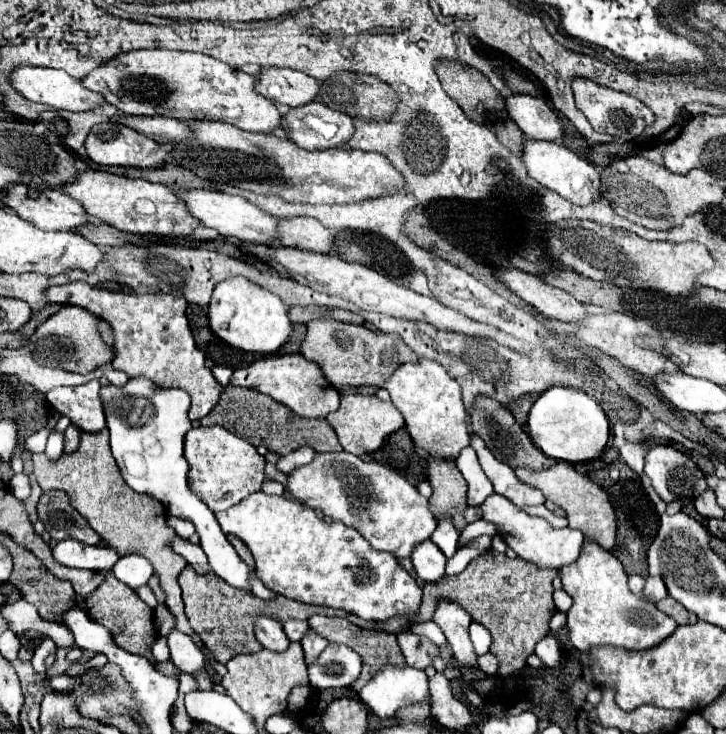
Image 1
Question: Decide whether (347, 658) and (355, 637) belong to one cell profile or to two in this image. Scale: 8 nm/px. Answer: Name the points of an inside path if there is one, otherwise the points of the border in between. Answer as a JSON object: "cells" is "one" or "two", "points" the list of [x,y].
{"cells":"two","points":[[329,642],[349,645],[362,658],[362,668],[360,676],[358,677],[358,680],[354,681],[354,684],[351,686]]}

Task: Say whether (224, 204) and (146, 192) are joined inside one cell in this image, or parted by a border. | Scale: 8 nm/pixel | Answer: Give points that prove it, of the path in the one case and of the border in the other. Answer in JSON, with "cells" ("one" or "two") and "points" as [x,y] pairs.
{"cells":"two","points":[[175,192],[178,199],[182,201],[190,212],[190,215],[198,219],[201,224]]}

